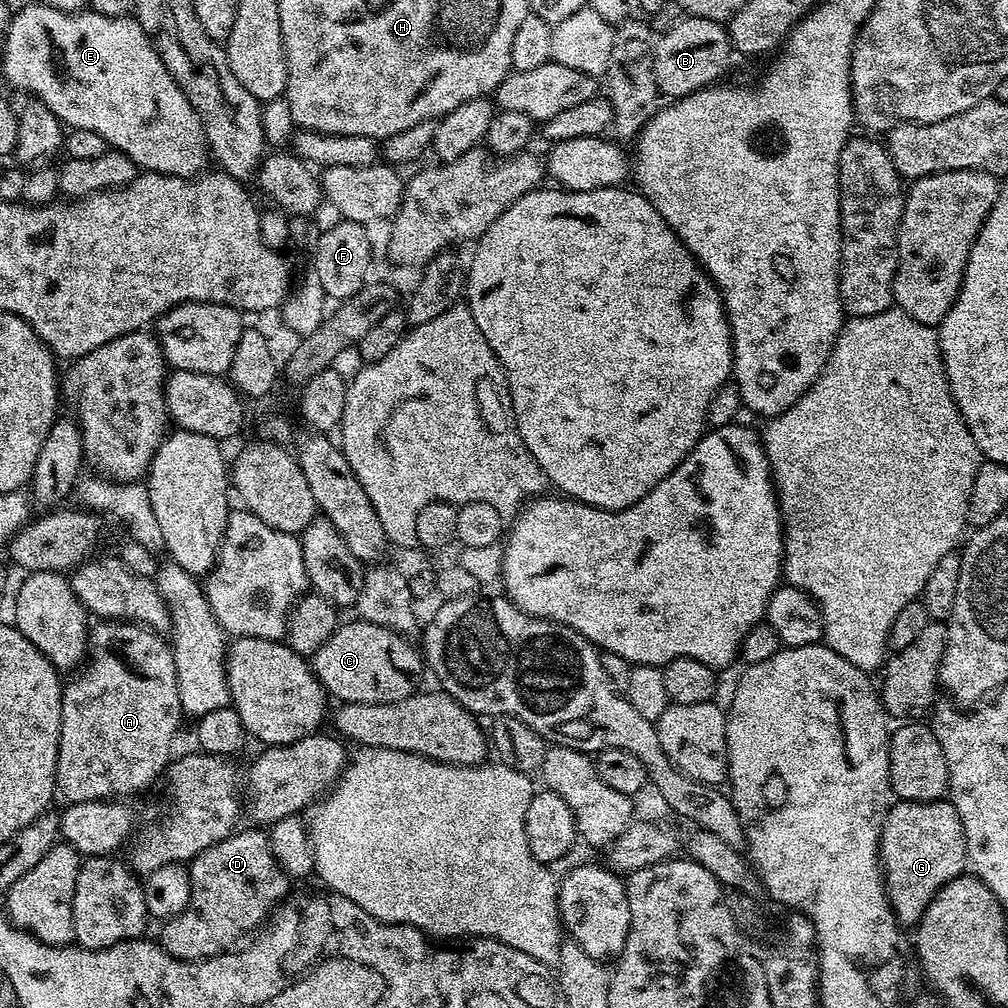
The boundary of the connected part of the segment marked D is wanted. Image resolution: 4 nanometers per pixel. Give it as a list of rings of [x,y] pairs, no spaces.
[[[248,826],[248,829],[243,832],[243,830],[237,830],[232,833],[232,835],[227,836],[222,842],[218,842],[214,846],[210,846],[206,850],[202,850],[202,854],[198,854],[193,858],[188,864],[188,873],[190,874],[190,902],[186,906],[186,910],[182,910],[182,914],[178,914],[174,918],[163,921],[162,927],[164,928],[160,932],[160,937],[158,937],[158,943],[160,947],[165,948],[165,950],[171,954],[174,958],[179,960],[191,960],[193,962],[199,962],[201,960],[208,960],[211,956],[218,956],[221,952],[229,951],[233,947],[232,944],[236,939],[239,938],[243,932],[255,933],[257,929],[261,927],[271,917],[274,909],[289,895],[288,884],[290,884],[290,878],[285,874],[284,871],[278,866],[278,862],[274,858],[272,853],[272,847],[268,841],[267,831],[261,830],[256,826]]]

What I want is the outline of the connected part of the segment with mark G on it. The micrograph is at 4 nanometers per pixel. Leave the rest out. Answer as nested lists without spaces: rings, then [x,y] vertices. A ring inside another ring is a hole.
[[[951,799],[930,802],[896,800],[889,807],[882,826],[880,867],[884,874],[884,887],[888,893],[888,900],[892,903],[892,910],[896,913],[897,920],[904,926],[919,924],[926,906],[930,906],[938,890],[942,890],[942,886],[946,886],[954,878],[965,875],[969,867],[962,818],[958,818],[958,810],[954,810]]]

